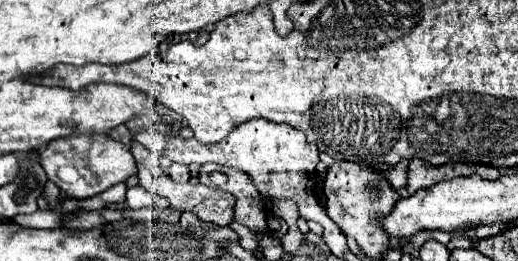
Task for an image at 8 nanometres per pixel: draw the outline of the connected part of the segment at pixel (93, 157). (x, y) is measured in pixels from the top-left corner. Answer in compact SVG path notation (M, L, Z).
M91 133L91 135L69 135L57 141L51 141L41 153L41 165L45 167L49 179L69 197L85 199L105 189L127 181L131 175L139 175L139 167L131 149L121 141L105 133Z

